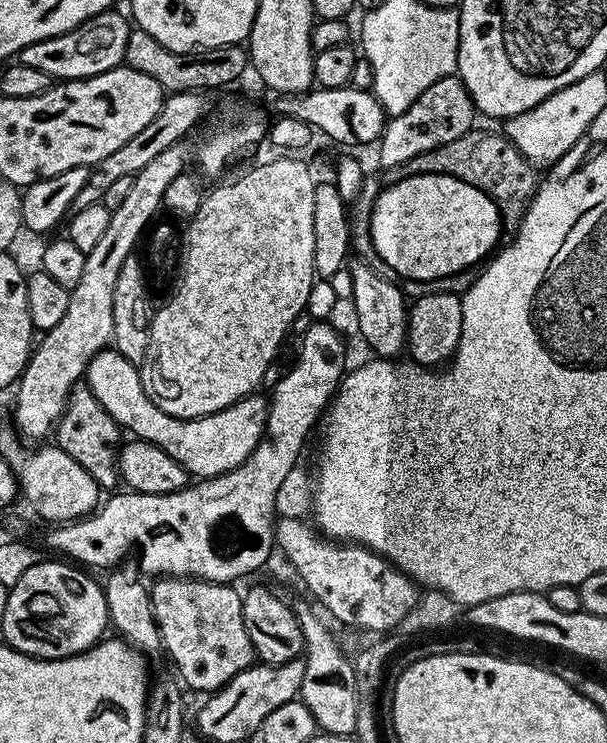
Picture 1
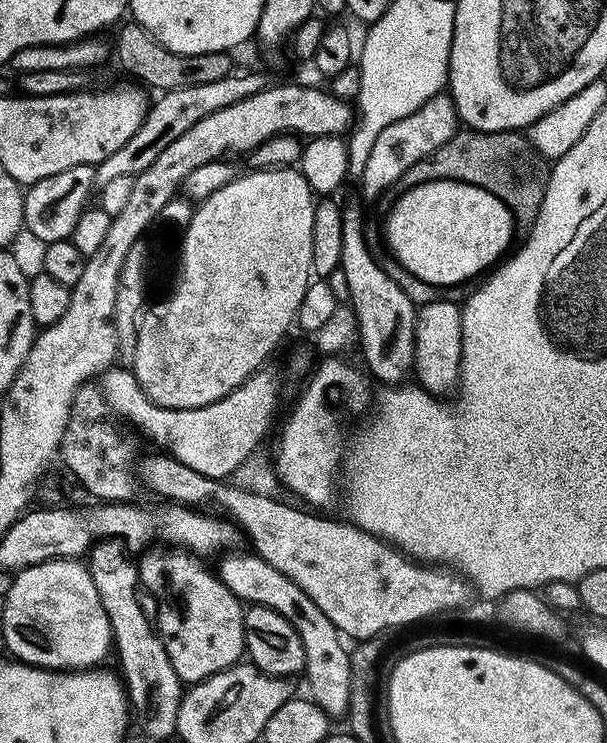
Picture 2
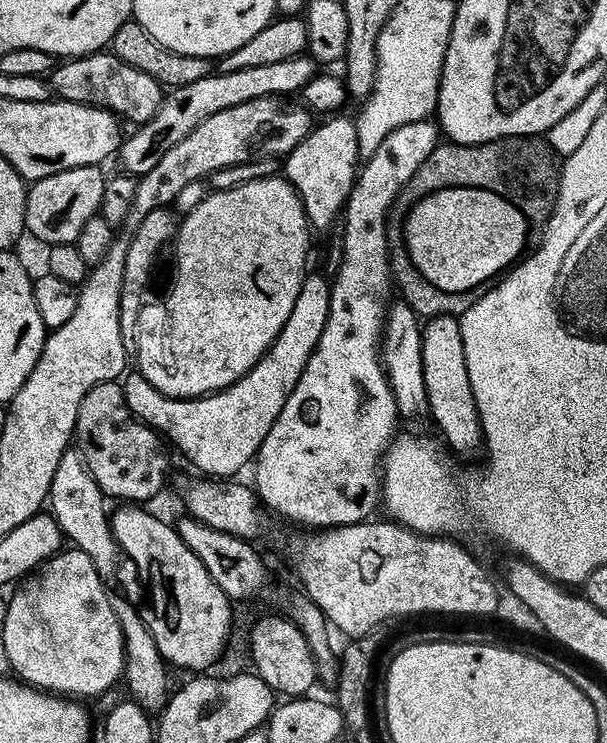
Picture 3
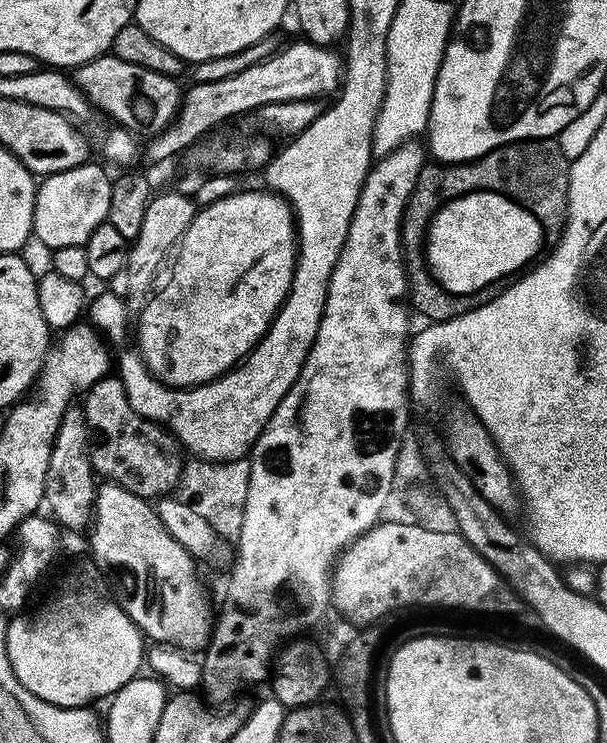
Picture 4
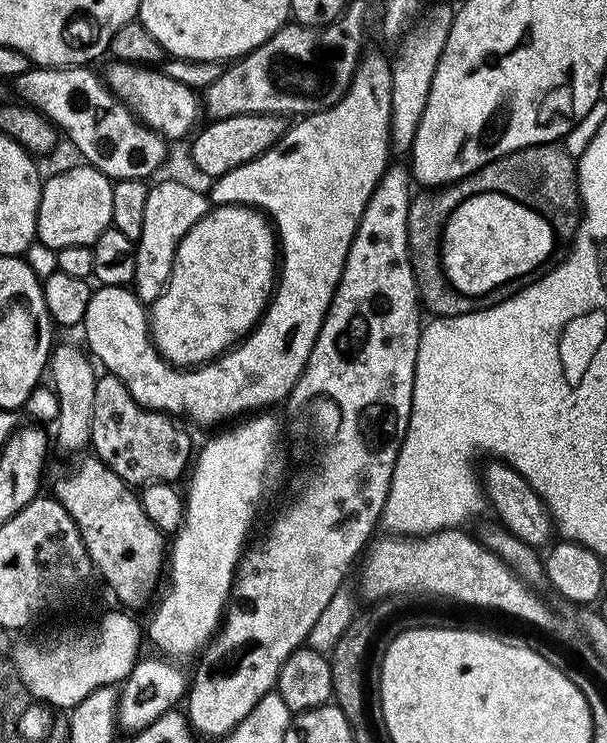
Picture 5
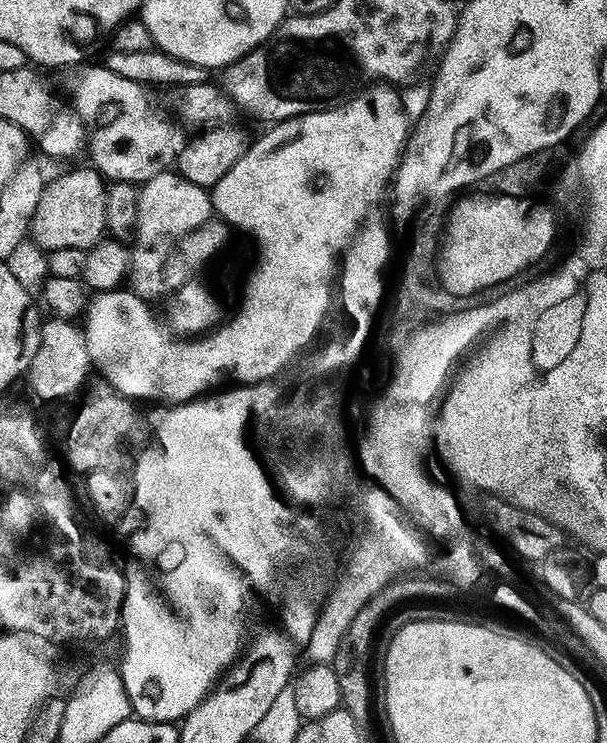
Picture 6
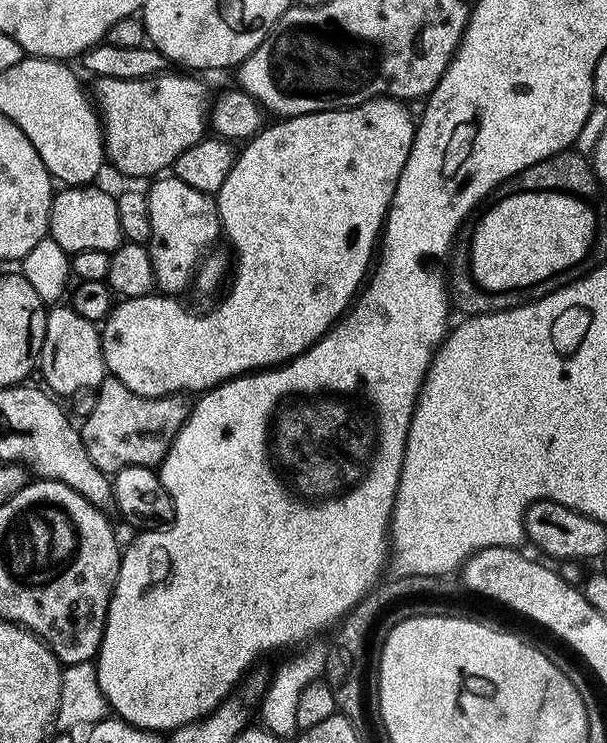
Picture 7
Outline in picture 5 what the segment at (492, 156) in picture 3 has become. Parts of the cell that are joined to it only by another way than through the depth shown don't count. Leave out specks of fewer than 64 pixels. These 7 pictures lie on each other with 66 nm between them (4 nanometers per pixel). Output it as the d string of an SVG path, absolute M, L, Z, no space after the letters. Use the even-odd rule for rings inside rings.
M563 143L535 144L514 150L510 154L498 157L497 160L491 160L486 166L474 170L474 174L441 187L435 195L428 192L417 193L412 199L407 214L407 248L423 309L427 313L432 312L430 314L435 317L461 316L472 310L469 297L450 289L440 262L440 242L444 223L453 210L468 198L476 197L478 194L487 192L502 194L542 214L542 218L550 222L552 231L557 237L571 237L579 228L582 215L576 166L577 161L567 152ZM431 196L436 197L431 198Z

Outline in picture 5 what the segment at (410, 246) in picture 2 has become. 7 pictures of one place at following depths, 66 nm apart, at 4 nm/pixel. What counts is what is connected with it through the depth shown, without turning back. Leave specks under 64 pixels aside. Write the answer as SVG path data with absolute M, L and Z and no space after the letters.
M487 192L470 197L462 202L450 214L444 223L443 239L440 242L440 262L443 265L444 276L449 285L461 295L476 298L516 280L519 276L531 277L536 267L552 252L552 247L558 243L558 237L552 231L550 222L542 218L533 208L527 208L509 196Z

